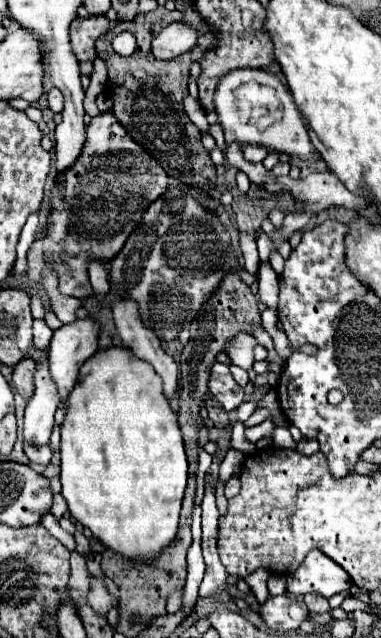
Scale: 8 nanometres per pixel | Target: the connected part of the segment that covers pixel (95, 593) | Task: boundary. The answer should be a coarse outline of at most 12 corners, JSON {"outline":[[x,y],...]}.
{"outline":[[89,575],[85,603],[101,617],[115,605],[103,577]]}

